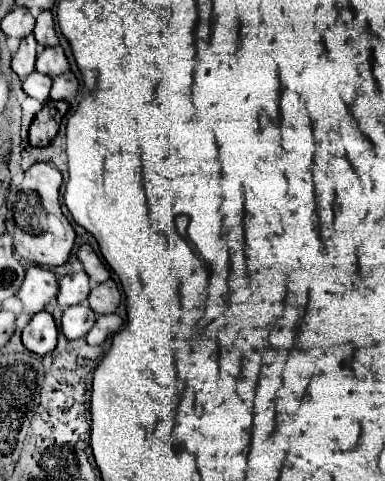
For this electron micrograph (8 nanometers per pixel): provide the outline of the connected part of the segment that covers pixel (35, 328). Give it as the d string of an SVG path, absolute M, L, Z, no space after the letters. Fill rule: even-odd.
M48 312L34 314L34 318L22 330L24 346L30 352L36 352L40 356L56 348L56 338L58 338L58 328L56 328L54 318Z

